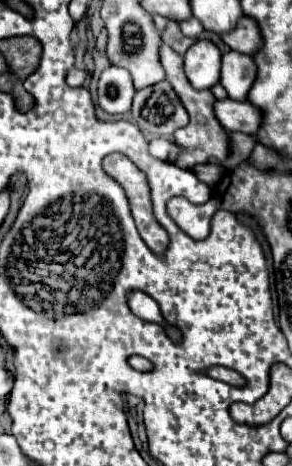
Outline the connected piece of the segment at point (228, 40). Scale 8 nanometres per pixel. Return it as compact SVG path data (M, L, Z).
M242 17L238 21L238 27L234 27L234 31L230 31L230 35L220 35L220 37L230 49L246 53L246 55L254 55L258 51L258 47L262 45L260 29L258 29L256 21L250 17Z

